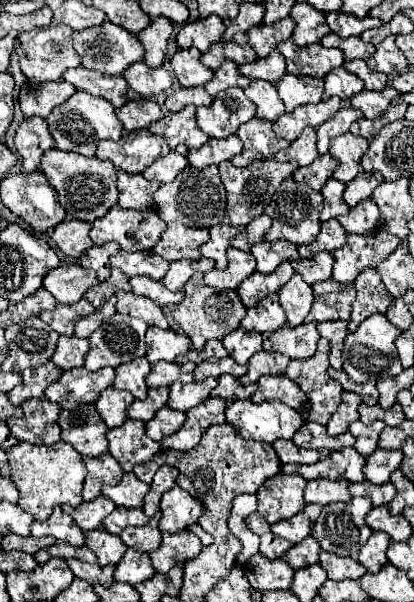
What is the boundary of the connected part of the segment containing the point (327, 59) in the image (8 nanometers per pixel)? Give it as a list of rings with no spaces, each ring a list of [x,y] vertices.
[[[286,40],[286,42],[278,44],[278,52],[286,58],[286,70],[292,72],[292,74],[296,74],[296,76],[324,78],[332,68],[344,64],[344,54],[342,54],[342,50],[338,50],[338,48],[324,48],[320,42],[300,48],[300,46],[296,46],[292,40]]]

